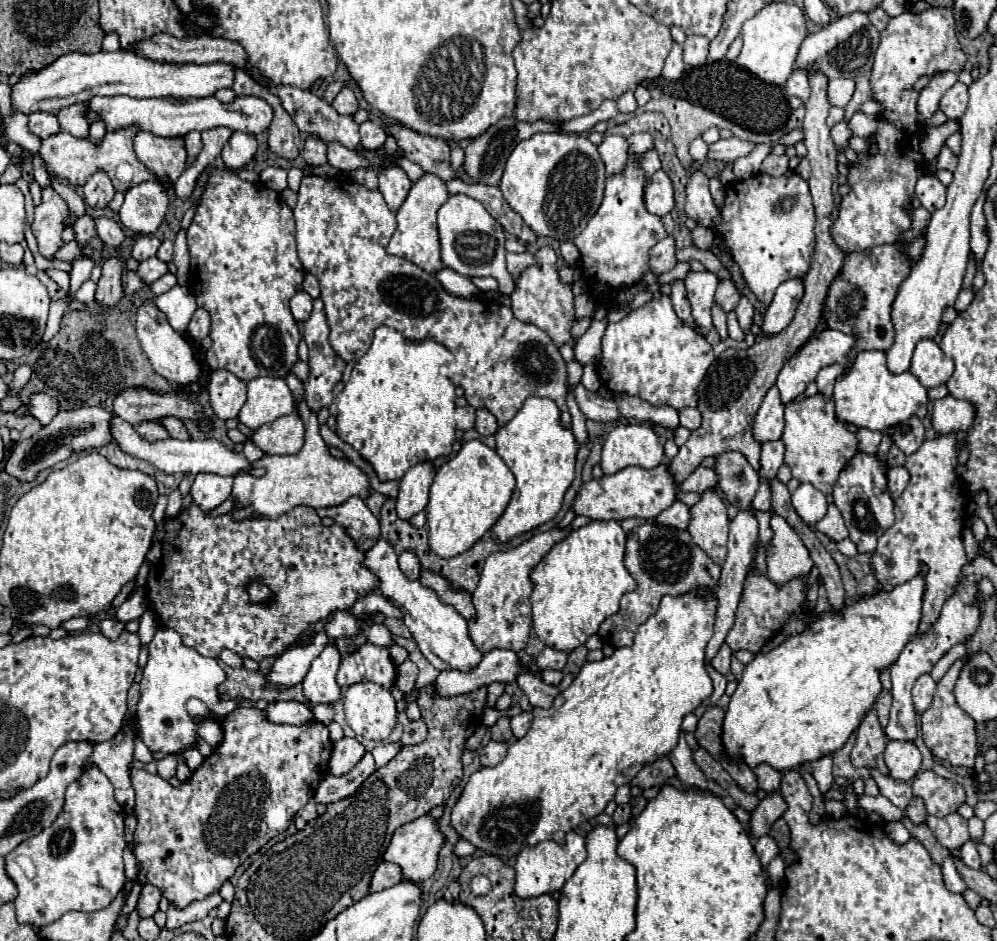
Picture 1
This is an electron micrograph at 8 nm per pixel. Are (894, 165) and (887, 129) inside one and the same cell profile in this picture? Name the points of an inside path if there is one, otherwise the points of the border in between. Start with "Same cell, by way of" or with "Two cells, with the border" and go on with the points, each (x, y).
Same cell, by way of (892, 147)

